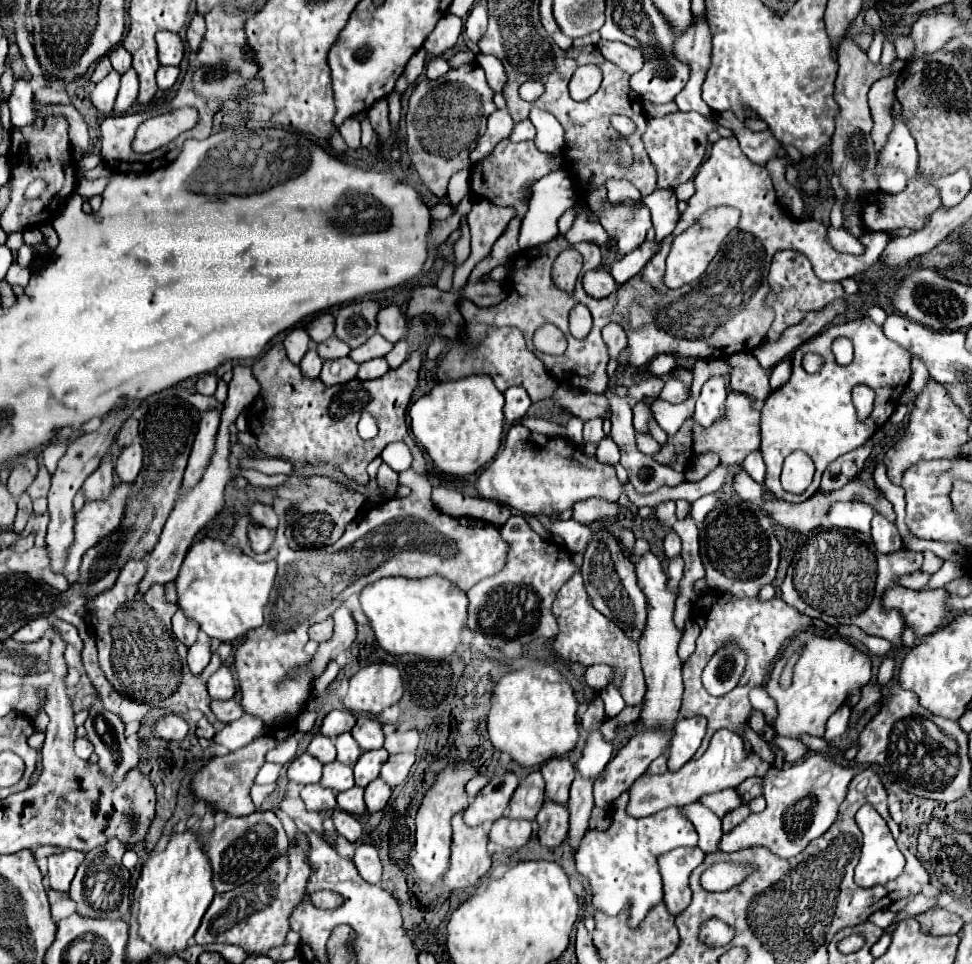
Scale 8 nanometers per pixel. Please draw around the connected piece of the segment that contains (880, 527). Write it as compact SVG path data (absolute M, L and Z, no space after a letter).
M878 513L872 519L872 539L880 553L894 553L902 547L902 537L892 521L884 521Z

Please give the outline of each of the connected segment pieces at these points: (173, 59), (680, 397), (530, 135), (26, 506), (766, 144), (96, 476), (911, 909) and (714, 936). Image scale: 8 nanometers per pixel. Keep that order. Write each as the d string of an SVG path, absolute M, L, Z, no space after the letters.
M160 31L156 33L156 43L158 43L160 65L180 65L184 57L184 43L176 33Z
M680 379L666 381L666 385L664 385L662 393L660 393L660 399L666 399L670 403L682 403L686 397L688 397L688 387L684 387L680 383Z
M526 119L526 121L516 123L516 127L514 127L512 135L510 135L510 141L514 141L514 143L518 143L518 141L528 141L528 139L534 139L535 135L536 130L532 127L530 119Z
M22 493L20 499L18 499L18 515L16 515L16 521L14 521L14 525L12 525L12 529L14 529L16 533L20 533L20 531L24 529L30 513L32 513L32 499L28 497L28 493Z
M730 111L716 115L716 121L734 131L734 137L738 139L742 153L756 165L766 165L770 159L778 157L778 149L782 149L782 143L776 141L776 137L772 137L770 131L750 131Z
M106 453L100 467L84 481L82 491L86 501L104 501L110 495L110 489L114 487L114 463L112 463L112 455Z
M918 893L918 895L906 905L906 909L898 913L898 921L904 919L904 917L910 917L910 915L918 915L918 913L922 913L922 911L934 907L934 905L936 905L936 899L934 899L934 897L924 897L924 893Z
M714 917L704 921L704 925L700 925L700 939L712 947L726 947L732 941L734 933L736 931L732 931L730 925L724 925L724 921Z

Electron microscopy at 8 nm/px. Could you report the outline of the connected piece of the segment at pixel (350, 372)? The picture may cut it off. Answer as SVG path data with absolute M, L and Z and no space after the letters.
M342 357L342 359L334 359L334 361L324 361L320 379L324 385L338 385L338 383L346 383L350 379L356 377L358 373L358 363L354 363L350 357Z

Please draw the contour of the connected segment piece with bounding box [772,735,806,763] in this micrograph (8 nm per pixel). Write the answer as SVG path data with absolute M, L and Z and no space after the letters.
M776 735L772 743L784 753L784 761L788 761L788 763L798 761L806 753L806 747L800 741L794 741L794 739L788 739L788 737Z

